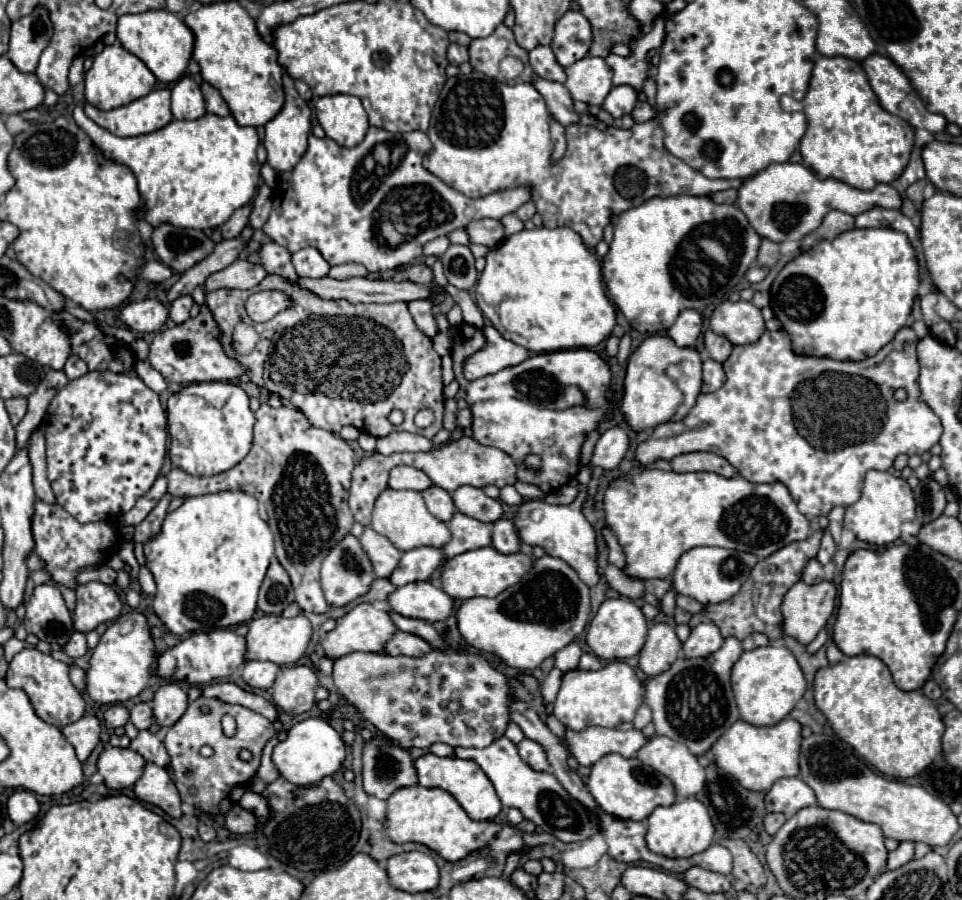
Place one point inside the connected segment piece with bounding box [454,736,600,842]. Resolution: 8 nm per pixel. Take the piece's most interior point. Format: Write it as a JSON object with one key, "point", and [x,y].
{"point":[539,796]}

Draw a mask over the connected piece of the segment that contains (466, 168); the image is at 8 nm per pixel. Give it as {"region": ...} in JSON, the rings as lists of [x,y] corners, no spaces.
{"region":[[[472,72],[468,76],[448,78],[438,102],[432,110],[432,120],[428,128],[428,136],[432,140],[432,152],[424,158],[424,166],[444,180],[448,186],[456,188],[468,198],[486,196],[488,192],[496,192],[500,188],[514,188],[516,184],[532,184],[532,200],[538,208],[538,214],[544,218],[546,228],[568,226],[576,234],[580,234],[582,242],[592,250],[602,240],[602,230],[610,224],[614,214],[620,214],[628,208],[640,206],[646,200],[658,196],[704,196],[710,192],[740,188],[740,180],[710,180],[702,172],[690,168],[684,160],[672,156],[664,148],[664,130],[660,122],[648,120],[644,124],[634,124],[630,130],[608,128],[600,132],[592,126],[572,124],[568,126],[566,140],[568,148],[560,162],[550,162],[552,140],[550,140],[550,116],[544,104],[544,98],[532,84],[502,84],[486,78],[480,72]]]}

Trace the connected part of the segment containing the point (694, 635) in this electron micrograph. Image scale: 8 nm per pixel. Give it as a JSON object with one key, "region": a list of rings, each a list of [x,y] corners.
{"region":[[[702,622],[698,624],[692,632],[690,638],[686,640],[686,648],[684,648],[684,656],[686,658],[696,658],[696,656],[710,656],[712,652],[716,652],[722,646],[724,638],[720,634],[720,630],[716,628],[716,624],[712,622]]]}

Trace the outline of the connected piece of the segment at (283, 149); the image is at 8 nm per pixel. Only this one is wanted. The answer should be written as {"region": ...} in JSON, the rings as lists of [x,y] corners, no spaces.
{"region":[[[286,74],[284,76],[284,106],[282,110],[266,124],[266,138],[264,138],[264,146],[268,152],[268,164],[276,170],[276,172],[288,172],[296,166],[296,160],[300,160],[300,156],[304,154],[304,148],[308,146],[306,138],[310,134],[310,108],[308,104],[298,96],[296,88],[294,88],[294,80]]]}

